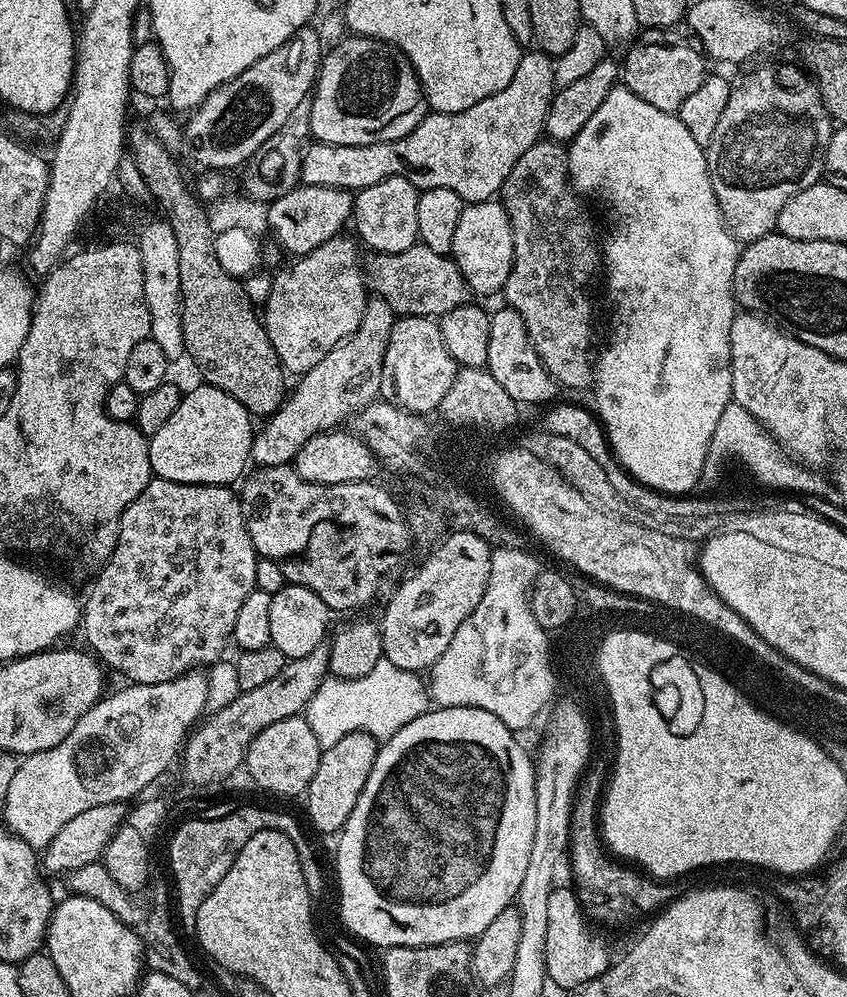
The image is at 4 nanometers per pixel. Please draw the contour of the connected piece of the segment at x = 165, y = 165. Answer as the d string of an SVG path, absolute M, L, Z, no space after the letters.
M136 124L127 129L126 132L126 152L133 163L136 164L138 168L138 173L142 174L142 180L145 182L145 186L147 188L147 195L149 197L153 196L154 199L157 200L158 203L164 207L163 215L166 217L166 221L168 222L170 228L174 232L175 241L178 246L178 277L181 288L181 322L182 322L182 330L184 331L184 346L187 352L187 355L190 357L192 355L192 360L196 363L196 368L201 372L204 377L202 377L203 383L205 384L213 384L215 388L218 390L222 390L226 394L230 394L230 398L234 398L245 408L248 413L250 413L253 417L256 418L267 418L272 415L272 413L279 410L281 404L284 403L286 399L286 388L284 392L284 379L286 379L286 373L283 366L280 364L280 359L278 358L278 354L274 350L274 346L270 342L270 338L266 334L266 330L264 329L264 321L258 315L258 308L252 305L252 300L248 297L248 292L243 288L241 281L237 279L235 276L231 276L222 268L220 262L218 262L218 255L215 254L215 240L217 235L217 229L212 229L212 224L208 221L208 212L203 203L197 198L196 194L190 189L190 186L184 182L184 176L180 173L180 164L178 161L172 157L171 150L169 145L162 141L159 136L156 135L155 131L151 127L145 126L143 128L142 125Z

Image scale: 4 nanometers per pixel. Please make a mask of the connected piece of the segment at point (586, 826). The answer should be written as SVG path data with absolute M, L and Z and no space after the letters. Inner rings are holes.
M591 774L585 775L579 788L576 789L575 800L572 803L570 864L572 862L572 872L576 875L577 885L575 884L574 891L580 897L585 913L593 921L596 919L604 924L624 924L627 920L640 920L648 915L651 917L659 913L673 899L674 892L663 888L660 885L663 883L660 882L643 884L640 881L639 871L617 862L609 855L602 843L601 833L598 831L598 809L601 804L602 780L600 784L598 777ZM608 904L610 906L616 904L616 908L606 908Z

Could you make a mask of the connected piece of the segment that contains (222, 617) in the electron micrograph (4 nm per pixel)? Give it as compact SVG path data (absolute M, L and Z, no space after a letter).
M154 478L126 506L126 510L120 519L120 529L118 530L118 542L114 546L114 554L110 554L104 567L95 573L92 589L88 592L88 597L82 600L82 629L84 636L88 639L87 647L91 649L101 665L113 668L116 672L121 672L125 676L125 681L134 684L157 684L158 682L170 682L182 674L193 670L203 669L203 664L212 664L224 652L224 647L229 647L234 621L238 618L238 610L242 607L242 602L254 589L254 570L258 553L254 542L248 533L248 521L244 518L244 510L240 506L239 495L231 487L222 484L183 484L182 482L170 482Z

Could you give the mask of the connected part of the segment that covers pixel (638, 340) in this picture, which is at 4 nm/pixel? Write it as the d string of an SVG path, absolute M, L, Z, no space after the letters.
M617 86L606 94L602 106L594 110L587 120L586 126L578 130L576 137L567 145L568 178L581 197L593 196L601 200L612 211L612 233L608 236L608 244L602 248L602 276L608 279L608 296L616 309L612 312L612 341L601 350L600 356L594 360L594 389L596 388L596 404L594 411L604 426L608 436L608 444L616 461L640 483L665 494L688 494L692 487L701 483L704 474L704 463L710 450L710 442L714 438L714 430L718 430L722 410L733 403L732 399L732 359L730 358L730 326L738 315L736 296L732 292L732 275L742 251L741 245L732 237L718 206L718 198L714 198L714 186L708 173L708 158L705 145L694 142L690 130L682 126L679 115L658 110L658 106L650 106L650 102L642 102L638 94L630 89Z

